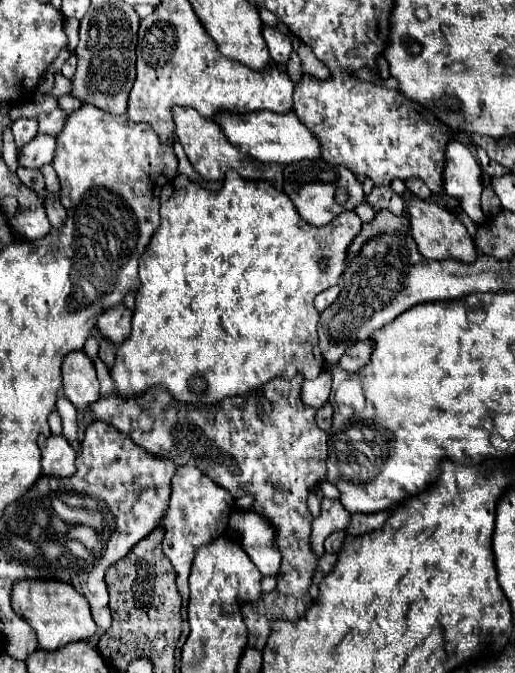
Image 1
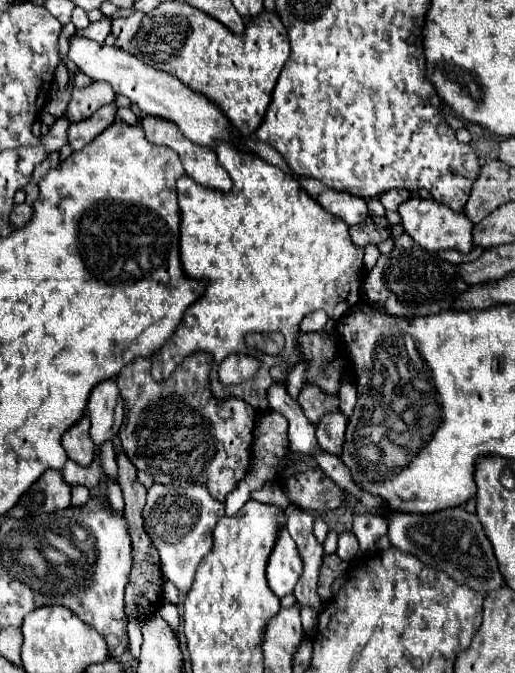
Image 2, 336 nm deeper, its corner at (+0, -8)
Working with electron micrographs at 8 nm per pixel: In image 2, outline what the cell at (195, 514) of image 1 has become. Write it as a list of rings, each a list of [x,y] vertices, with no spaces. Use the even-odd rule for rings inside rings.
[[[153,483],[147,491],[147,503],[141,515],[145,533],[159,551],[163,575],[175,583],[181,593],[187,593],[193,583],[197,563],[211,551],[213,527],[225,515],[223,503],[217,503],[205,487],[169,487]]]

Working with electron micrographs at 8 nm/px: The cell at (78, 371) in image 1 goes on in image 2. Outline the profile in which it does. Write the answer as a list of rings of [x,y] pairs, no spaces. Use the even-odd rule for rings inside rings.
[[[89,417],[77,421],[61,439],[61,445],[71,461],[85,467],[93,461],[93,441],[89,439]]]

